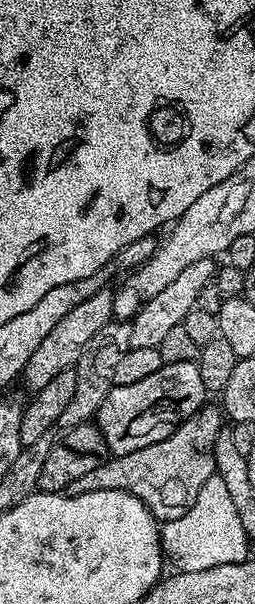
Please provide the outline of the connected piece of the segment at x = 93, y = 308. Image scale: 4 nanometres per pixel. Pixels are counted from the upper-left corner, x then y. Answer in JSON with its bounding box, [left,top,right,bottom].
[21,287,115,394]

